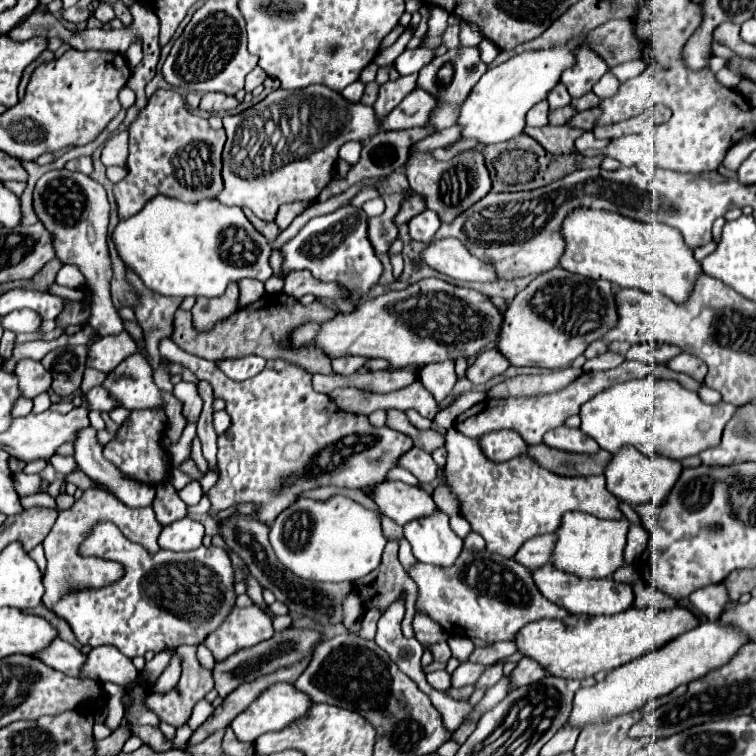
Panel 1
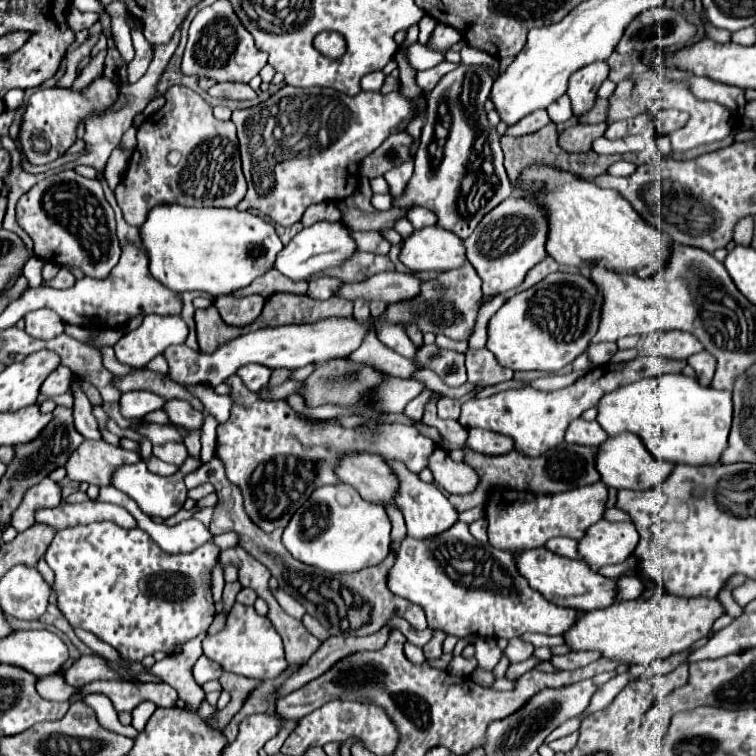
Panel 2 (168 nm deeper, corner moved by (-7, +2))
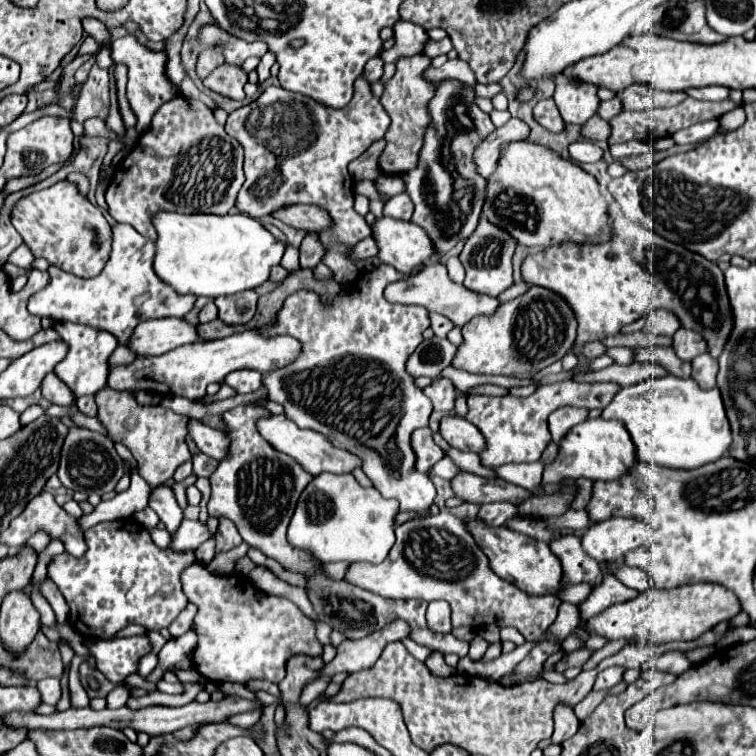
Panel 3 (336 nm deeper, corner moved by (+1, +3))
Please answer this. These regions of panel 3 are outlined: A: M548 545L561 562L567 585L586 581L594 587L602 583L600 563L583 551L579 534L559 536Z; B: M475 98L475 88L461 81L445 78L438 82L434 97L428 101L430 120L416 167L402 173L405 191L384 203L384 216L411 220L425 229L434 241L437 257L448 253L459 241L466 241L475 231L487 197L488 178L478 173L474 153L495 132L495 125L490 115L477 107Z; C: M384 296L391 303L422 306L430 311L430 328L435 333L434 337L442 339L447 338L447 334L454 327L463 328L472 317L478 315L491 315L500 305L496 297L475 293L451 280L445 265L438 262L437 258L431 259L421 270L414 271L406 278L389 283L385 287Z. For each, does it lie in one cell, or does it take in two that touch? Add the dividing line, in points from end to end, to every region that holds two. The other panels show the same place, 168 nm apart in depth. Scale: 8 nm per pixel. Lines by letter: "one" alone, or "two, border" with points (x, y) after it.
A: one
B: two, border (403, 192), (410, 198), (413, 205), (411, 219)
C: two, border (430, 313), (438, 312), (443, 314), (456, 326)

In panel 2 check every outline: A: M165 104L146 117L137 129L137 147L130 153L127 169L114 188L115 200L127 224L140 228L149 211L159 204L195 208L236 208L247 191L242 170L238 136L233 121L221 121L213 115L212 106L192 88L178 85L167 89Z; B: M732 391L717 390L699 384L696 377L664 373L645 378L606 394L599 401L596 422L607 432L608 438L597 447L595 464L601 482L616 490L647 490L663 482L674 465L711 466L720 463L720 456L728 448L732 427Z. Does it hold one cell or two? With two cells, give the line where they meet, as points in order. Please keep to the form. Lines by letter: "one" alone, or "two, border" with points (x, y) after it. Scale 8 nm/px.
A: one
B: two, border (608, 437), (624, 430), (631, 431), (656, 459), (674, 464)

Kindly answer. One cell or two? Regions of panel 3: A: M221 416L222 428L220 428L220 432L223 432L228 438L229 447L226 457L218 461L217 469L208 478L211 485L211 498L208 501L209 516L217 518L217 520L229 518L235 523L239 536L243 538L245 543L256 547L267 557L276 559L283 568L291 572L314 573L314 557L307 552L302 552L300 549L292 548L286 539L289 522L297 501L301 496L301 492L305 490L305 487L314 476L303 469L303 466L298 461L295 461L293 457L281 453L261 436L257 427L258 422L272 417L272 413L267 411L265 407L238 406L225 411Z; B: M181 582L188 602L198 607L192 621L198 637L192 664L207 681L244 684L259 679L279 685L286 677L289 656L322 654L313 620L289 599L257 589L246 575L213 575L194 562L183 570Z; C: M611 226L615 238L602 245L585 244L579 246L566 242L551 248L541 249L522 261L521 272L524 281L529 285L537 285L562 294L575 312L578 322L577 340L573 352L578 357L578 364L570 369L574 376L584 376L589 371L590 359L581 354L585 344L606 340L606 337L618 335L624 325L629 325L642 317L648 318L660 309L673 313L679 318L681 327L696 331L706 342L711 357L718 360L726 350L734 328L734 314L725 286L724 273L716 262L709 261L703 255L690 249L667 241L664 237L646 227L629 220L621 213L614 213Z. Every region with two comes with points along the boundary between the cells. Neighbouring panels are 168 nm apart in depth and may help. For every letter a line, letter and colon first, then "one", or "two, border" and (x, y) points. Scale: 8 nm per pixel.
A: one
B: one
C: one

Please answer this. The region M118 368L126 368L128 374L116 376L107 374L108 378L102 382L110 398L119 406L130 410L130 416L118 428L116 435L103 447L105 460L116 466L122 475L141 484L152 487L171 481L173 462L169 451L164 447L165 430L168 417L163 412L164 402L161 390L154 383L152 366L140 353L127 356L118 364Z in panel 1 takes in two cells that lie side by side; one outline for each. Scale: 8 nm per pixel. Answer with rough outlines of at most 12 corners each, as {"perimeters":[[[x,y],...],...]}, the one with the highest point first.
{"perimeters":[[[140,353],[127,356],[101,384],[130,411],[163,410],[152,366]],[[132,410],[103,447],[122,475],[152,487],[171,481],[168,417]]]}

